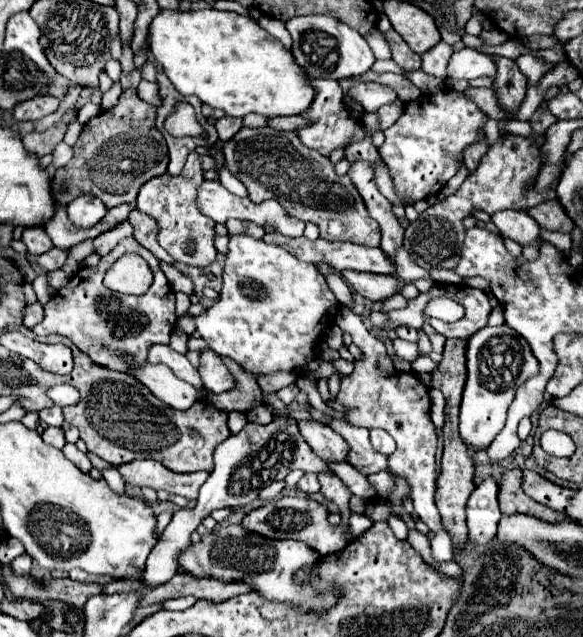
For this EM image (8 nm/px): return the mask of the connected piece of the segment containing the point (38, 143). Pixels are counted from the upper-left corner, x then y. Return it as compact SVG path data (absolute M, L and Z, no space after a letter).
M78 104L70 107L70 109L66 111L66 115L62 117L62 121L54 123L54 125L52 125L50 129L46 129L46 131L32 131L32 133L24 135L24 139L22 139L22 141L24 141L24 147L26 147L30 153L38 155L38 157L42 157L42 155L46 155L46 153L52 153L52 149L64 139L68 123L72 121L75 113L80 108L81 106Z

